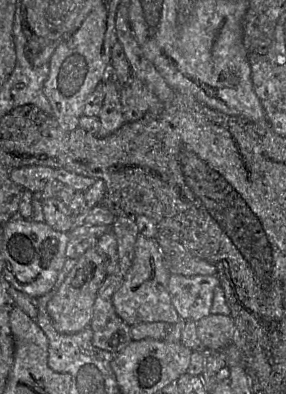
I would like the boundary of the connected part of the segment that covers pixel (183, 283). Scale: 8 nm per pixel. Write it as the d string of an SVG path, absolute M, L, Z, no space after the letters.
M170 275L168 291L172 306L180 320L197 322L210 315L217 286L219 286L219 280L214 275Z

